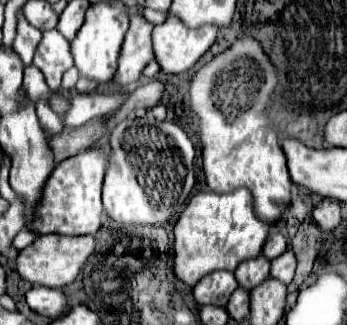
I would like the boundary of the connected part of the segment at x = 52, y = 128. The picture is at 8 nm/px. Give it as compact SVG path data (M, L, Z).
M41 99L39 103L35 103L35 109L37 109L37 117L39 117L41 125L51 133L51 137L53 137L53 135L59 135L59 133L63 131L61 119L51 111L49 103L43 103L43 99Z

